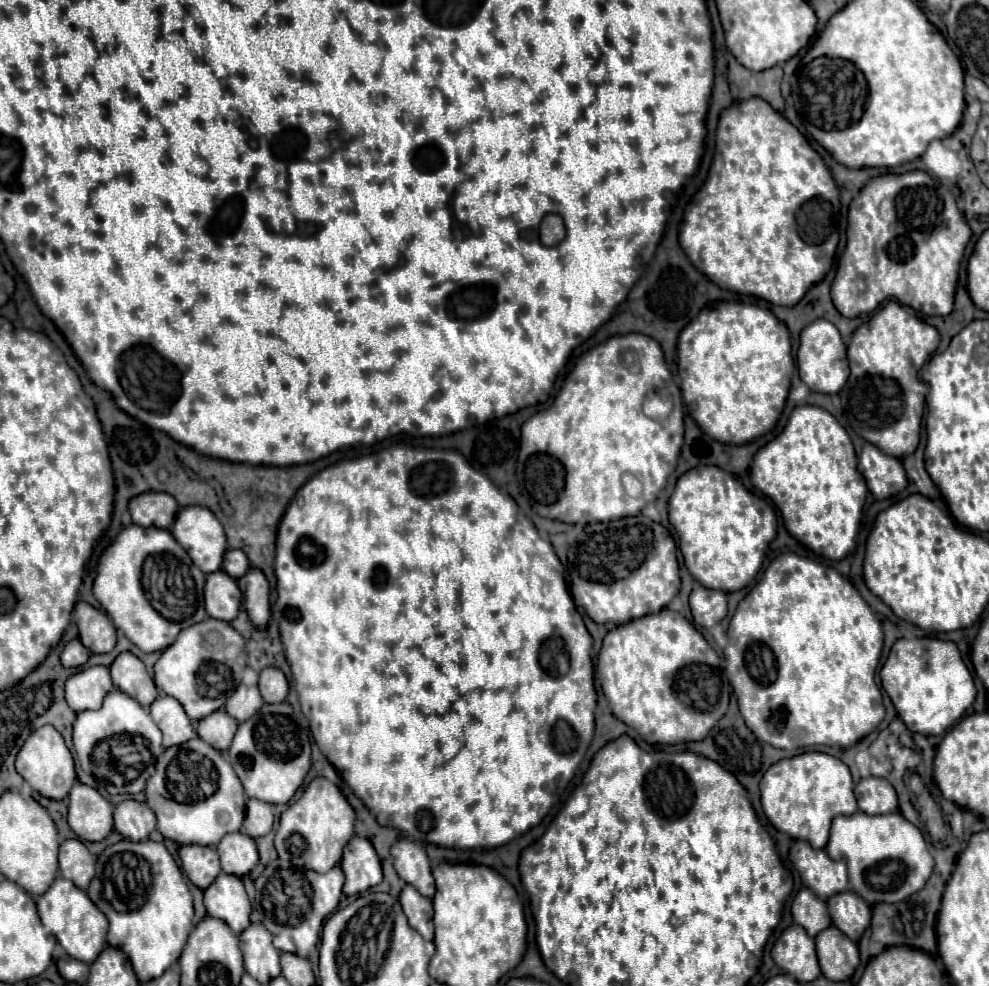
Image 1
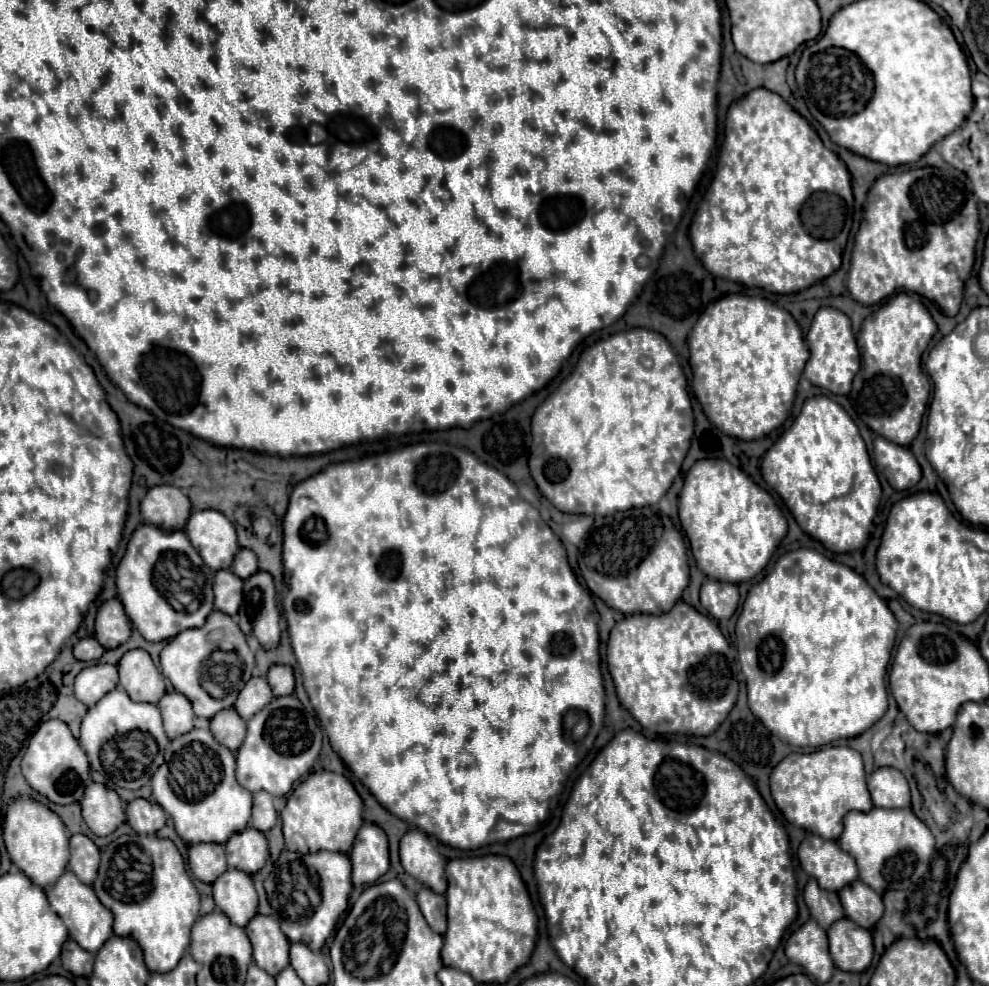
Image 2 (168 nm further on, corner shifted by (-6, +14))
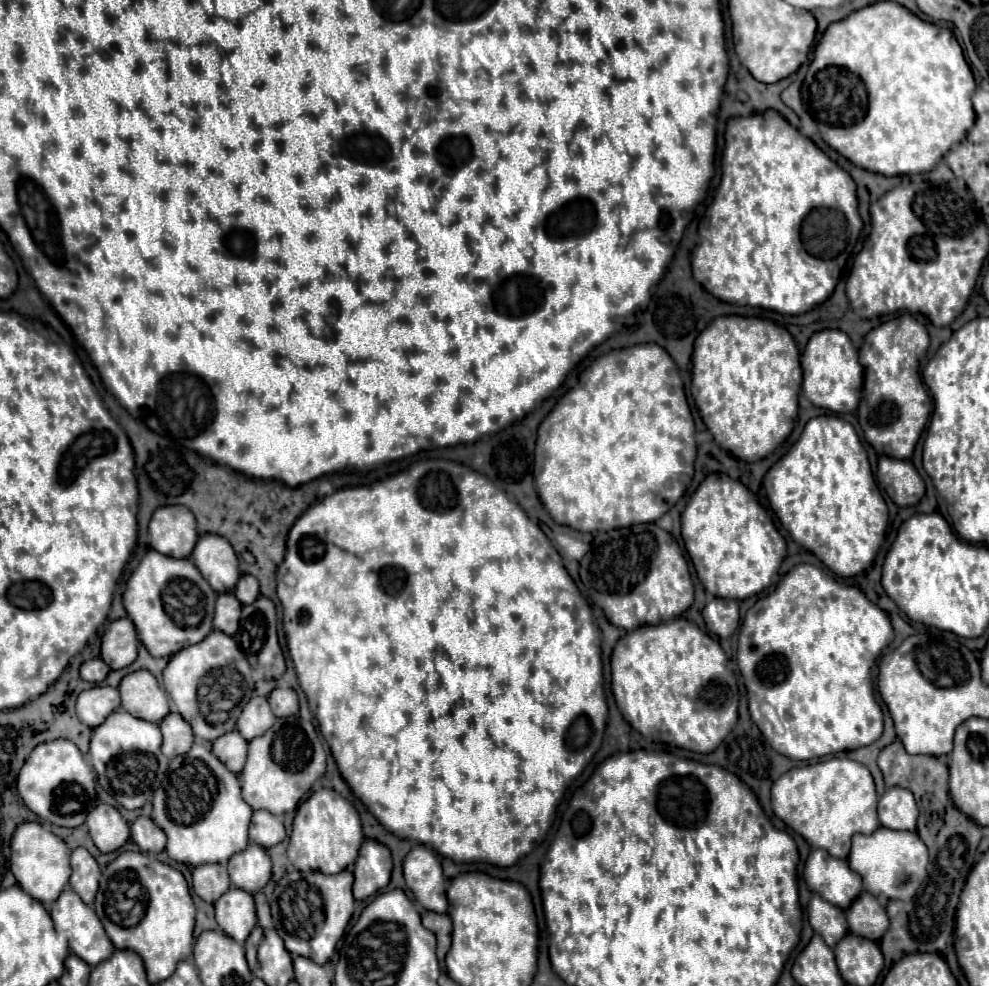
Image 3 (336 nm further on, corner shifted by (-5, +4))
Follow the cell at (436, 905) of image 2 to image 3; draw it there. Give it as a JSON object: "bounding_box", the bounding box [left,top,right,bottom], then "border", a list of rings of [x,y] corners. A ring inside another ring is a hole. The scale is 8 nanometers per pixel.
{"bounding_box":[422,913,452,963],"border":[[[424,913],[422,923],[428,931],[432,931],[438,939],[438,959],[444,963],[444,957],[450,949],[450,937],[452,937],[452,921],[448,915],[438,915],[438,913]]]}

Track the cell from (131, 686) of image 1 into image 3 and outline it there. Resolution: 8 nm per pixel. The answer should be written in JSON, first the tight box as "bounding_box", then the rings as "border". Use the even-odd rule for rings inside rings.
{"bounding_box":[118,669,170,723],"border":[[[140,669],[126,675],[118,689],[122,697],[122,709],[138,719],[160,723],[170,713],[168,695],[160,689],[156,677],[150,671]]]}

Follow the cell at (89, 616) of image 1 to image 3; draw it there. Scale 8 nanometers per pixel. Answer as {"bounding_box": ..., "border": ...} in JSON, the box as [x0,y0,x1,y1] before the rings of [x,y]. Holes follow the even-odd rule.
{"bounding_box":[102,619,138,669],"border":[[[130,619],[112,621],[102,637],[102,661],[110,669],[124,669],[138,657],[138,635]]]}

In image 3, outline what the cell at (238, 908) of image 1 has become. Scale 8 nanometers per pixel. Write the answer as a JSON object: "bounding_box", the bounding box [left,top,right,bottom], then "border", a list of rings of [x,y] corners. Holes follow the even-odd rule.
{"bounding_box":[214,887,256,943],"border":[[[230,887],[214,907],[220,929],[234,941],[244,943],[256,925],[254,897],[246,895],[246,891],[238,891],[238,887]]]}

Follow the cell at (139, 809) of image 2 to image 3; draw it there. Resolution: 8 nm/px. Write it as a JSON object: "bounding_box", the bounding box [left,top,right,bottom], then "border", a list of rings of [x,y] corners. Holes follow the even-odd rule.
{"bounding_box":[132,817,166,853],"border":[[[138,817],[132,825],[132,841],[140,847],[144,853],[160,853],[166,847],[166,833],[150,819],[150,817]]]}

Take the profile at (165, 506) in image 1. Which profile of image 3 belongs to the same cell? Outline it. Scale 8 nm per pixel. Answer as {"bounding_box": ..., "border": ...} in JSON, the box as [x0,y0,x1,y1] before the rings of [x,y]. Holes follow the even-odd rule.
{"bounding_box":[148,505,198,559],"border":[[[184,505],[160,507],[158,511],[154,511],[148,533],[150,547],[174,559],[190,557],[198,541],[196,519]]]}

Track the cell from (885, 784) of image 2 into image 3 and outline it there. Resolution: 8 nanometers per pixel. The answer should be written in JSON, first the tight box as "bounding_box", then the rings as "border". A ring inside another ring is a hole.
{"bounding_box":[878,787,918,831],"border":[[[902,787],[888,789],[878,801],[878,817],[882,827],[894,831],[916,831],[918,805],[914,795]]]}

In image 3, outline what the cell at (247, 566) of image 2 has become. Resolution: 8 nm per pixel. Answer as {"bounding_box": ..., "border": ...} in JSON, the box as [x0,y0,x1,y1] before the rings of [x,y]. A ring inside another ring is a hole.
{"bounding_box":[234,575,260,605],"border":[[[242,575],[240,581],[238,581],[238,587],[234,589],[234,595],[236,599],[242,603],[242,605],[250,605],[258,599],[260,595],[260,585],[258,585],[258,579],[252,577],[252,575]]]}

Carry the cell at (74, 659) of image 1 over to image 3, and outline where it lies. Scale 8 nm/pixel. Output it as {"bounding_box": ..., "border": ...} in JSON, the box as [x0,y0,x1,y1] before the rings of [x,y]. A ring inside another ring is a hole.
{"bounding_box":[80,659,110,683],"border":[[[90,659],[80,667],[80,677],[88,683],[102,683],[110,673],[110,667],[102,663],[102,659]]]}

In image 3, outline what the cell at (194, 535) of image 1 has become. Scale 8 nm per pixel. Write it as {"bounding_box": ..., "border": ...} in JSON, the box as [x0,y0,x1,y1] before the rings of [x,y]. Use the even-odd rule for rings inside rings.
{"bounding_box":[192,535,238,593],"border":[[[200,535],[192,561],[216,593],[232,593],[238,579],[238,559],[232,545],[220,535]]]}

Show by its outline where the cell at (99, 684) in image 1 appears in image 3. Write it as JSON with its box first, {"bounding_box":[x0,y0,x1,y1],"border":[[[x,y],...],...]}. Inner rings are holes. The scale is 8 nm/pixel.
{"bounding_box":[76,687,120,729],"border":[[[92,687],[88,691],[82,691],[76,701],[76,713],[84,725],[94,729],[96,725],[102,725],[104,719],[114,713],[120,707],[120,693],[114,687]]]}

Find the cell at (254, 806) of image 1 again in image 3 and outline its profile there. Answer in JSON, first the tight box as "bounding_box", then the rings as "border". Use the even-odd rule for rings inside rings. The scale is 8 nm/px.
{"bounding_box":[250,811,286,849],"border":[[[254,811],[250,823],[250,843],[268,849],[278,845],[284,837],[286,837],[284,823],[276,815],[270,815],[268,811]]]}

